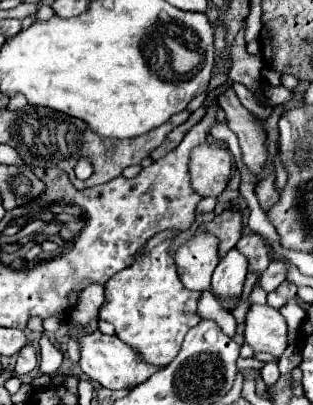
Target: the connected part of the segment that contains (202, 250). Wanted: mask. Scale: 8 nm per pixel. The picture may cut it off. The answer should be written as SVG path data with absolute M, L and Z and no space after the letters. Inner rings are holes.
M199 228L187 242L183 242L175 250L175 266L185 288L209 290L211 274L217 266L217 246L217 238Z

